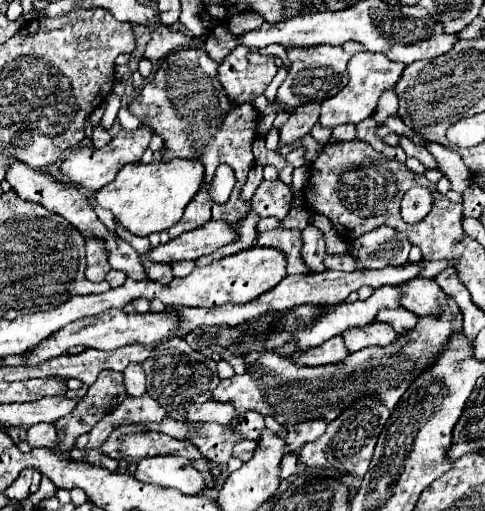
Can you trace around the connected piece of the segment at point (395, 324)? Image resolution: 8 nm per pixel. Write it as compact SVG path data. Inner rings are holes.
M385 307L373 319L373 323L387 323L387 325L391 325L397 335L401 335L403 331L411 331L417 325L417 321L419 321L419 317L411 315L411 311L407 311L403 307L397 307L397 309L387 309Z

